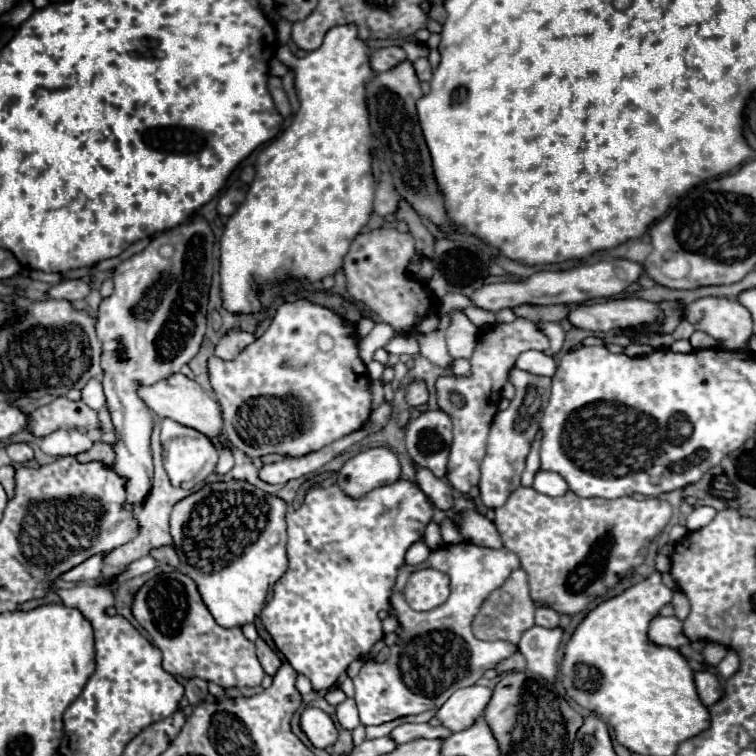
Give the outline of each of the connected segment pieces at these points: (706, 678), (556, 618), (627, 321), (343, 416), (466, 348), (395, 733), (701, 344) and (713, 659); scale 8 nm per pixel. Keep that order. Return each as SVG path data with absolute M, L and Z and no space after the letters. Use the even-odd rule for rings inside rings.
M700 670L694 674L694 680L696 680L696 688L698 688L698 696L700 700L706 704L706 706L712 706L714 702L720 700L722 696L722 686L720 686L720 680L714 672L710 670Z
M536 608L536 624L544 628L556 628L560 624L560 614L552 608Z
M618 298L596 304L578 304L570 308L566 320L574 328L592 332L618 332L624 328L636 328L642 324L652 324L660 316L656 304L640 298Z
M306 298L280 304L266 332L240 350L234 360L210 356L208 376L216 402L222 408L226 440L234 450L248 458L262 458L270 454L280 454L284 458L306 456L362 428L372 412L370 378L358 354L356 326L346 324L334 310ZM322 336L332 338L330 350L322 350L318 346Z
M454 310L450 316L452 324L446 330L448 352L452 358L470 358L470 352L474 350L476 344L478 328L460 310Z
M400 724L390 732L390 738L396 744L404 744L404 742L410 742L410 740L418 740L422 736L426 736L426 738L434 738L434 736L448 738L450 734L452 732L448 728L442 728L442 726L432 728L430 724Z
M694 332L692 336L690 336L690 344L692 344L692 348L706 348L706 346L714 346L714 338L712 336L708 336L706 332Z
M708 642L708 646L704 648L704 658L706 658L706 662L708 662L708 666L716 666L724 656L726 656L726 652L728 652L728 648L726 646L722 646L722 644L716 644L716 642Z

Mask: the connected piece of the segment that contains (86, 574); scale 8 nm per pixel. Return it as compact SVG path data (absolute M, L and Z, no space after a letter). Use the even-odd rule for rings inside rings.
M102 554L90 556L88 560L84 560L82 564L70 568L68 572L64 572L60 578L66 582L78 582L78 584L90 584L94 580L98 580L102 576Z

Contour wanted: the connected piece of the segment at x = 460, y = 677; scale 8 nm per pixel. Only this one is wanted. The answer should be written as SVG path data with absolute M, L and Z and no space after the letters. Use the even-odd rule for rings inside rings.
M470 542L458 544L444 544L430 552L428 560L418 566L404 564L398 570L392 594L390 594L390 608L388 614L396 620L402 620L402 640L392 648L390 658L384 664L374 660L366 662L360 674L354 678L356 686L356 704L360 712L360 722L364 726L382 724L406 714L420 714L432 708L440 708L454 690L474 686L478 678L488 668L496 668L502 660L510 658L518 648L512 642L496 640L496 642L482 642L472 634L472 620L476 616L476 608L500 588L510 572L520 568L518 556L502 550L482 548ZM420 568L436 568L450 578L450 596L444 604L428 610L416 612L404 602L404 586L412 572Z

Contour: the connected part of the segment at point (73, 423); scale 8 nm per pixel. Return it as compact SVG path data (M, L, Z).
M62 396L46 406L36 408L30 414L28 430L32 430L36 436L42 438L62 426L94 432L98 428L98 416L84 402L72 402Z

